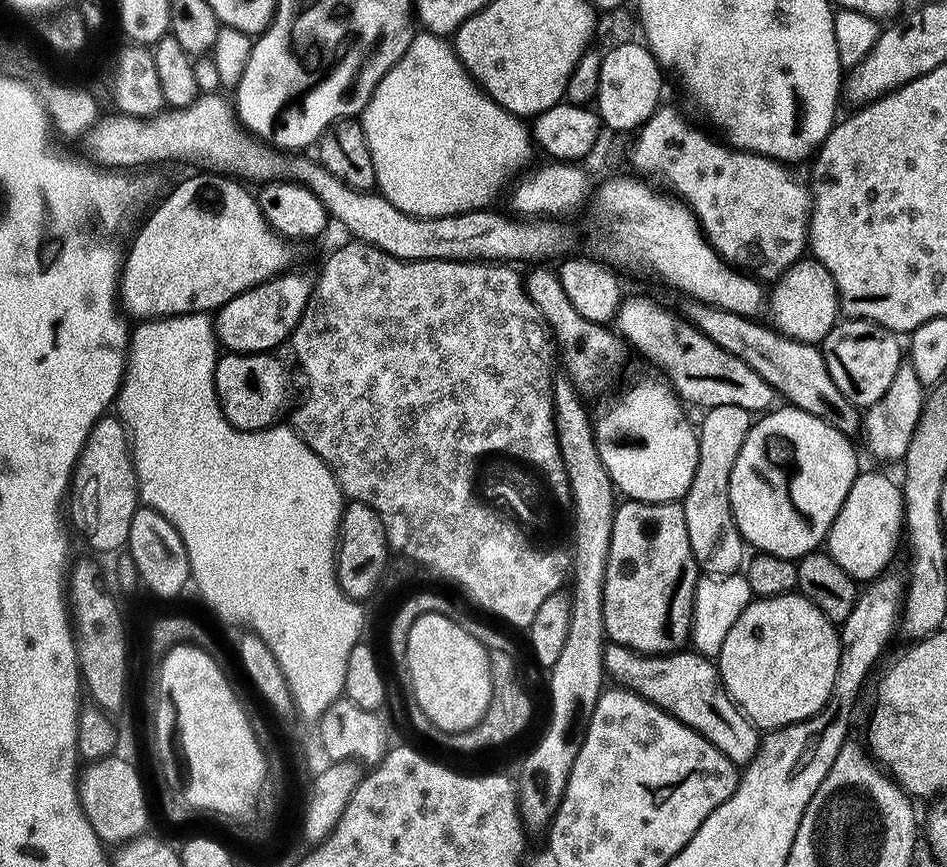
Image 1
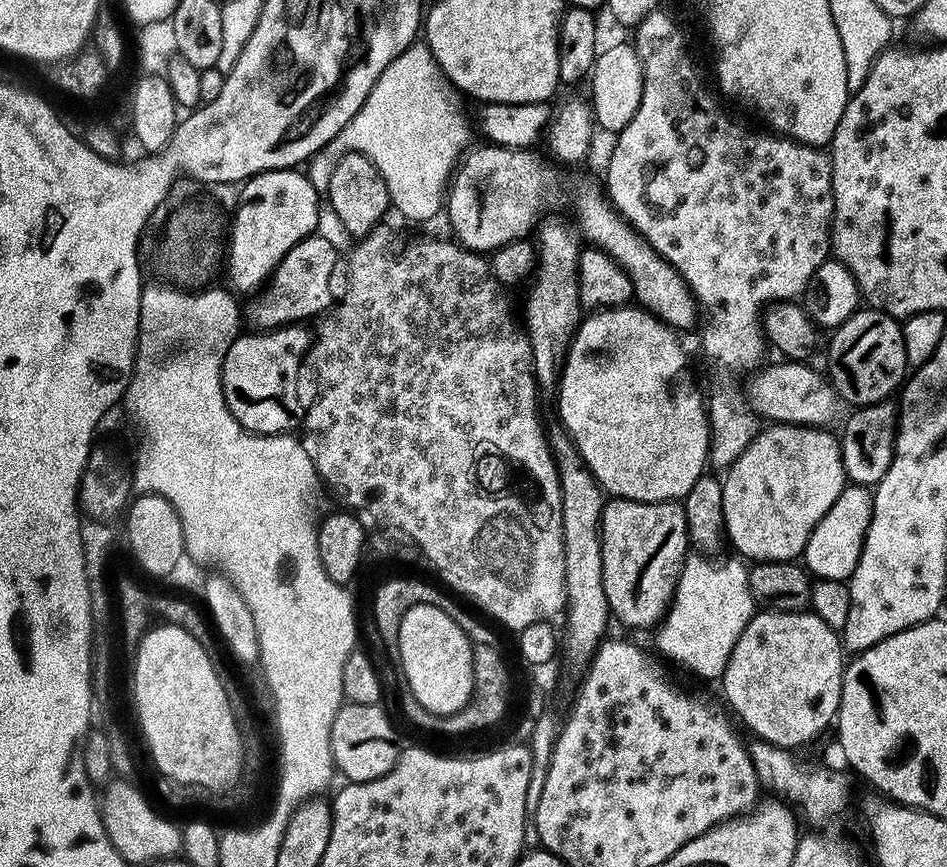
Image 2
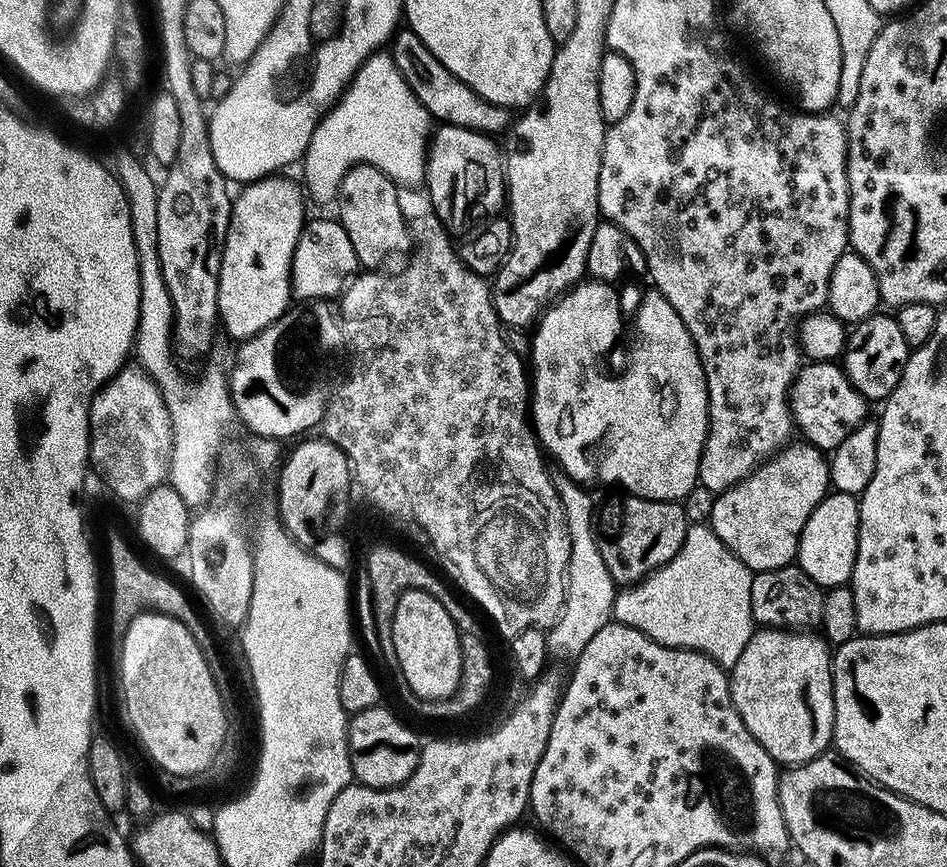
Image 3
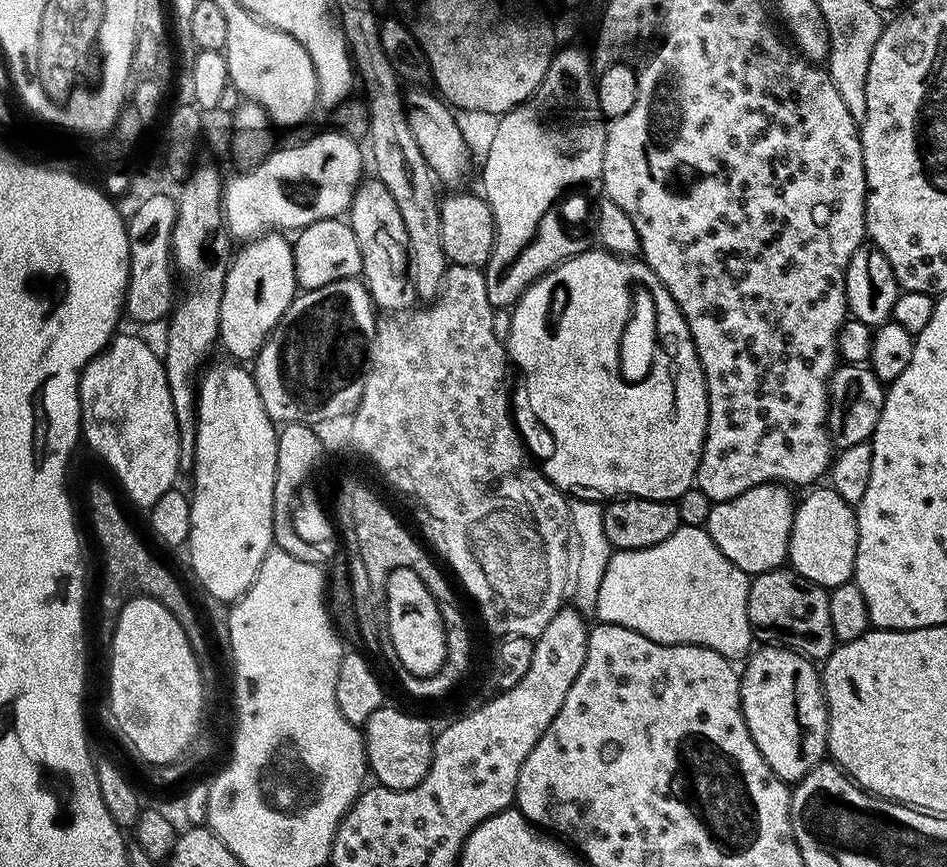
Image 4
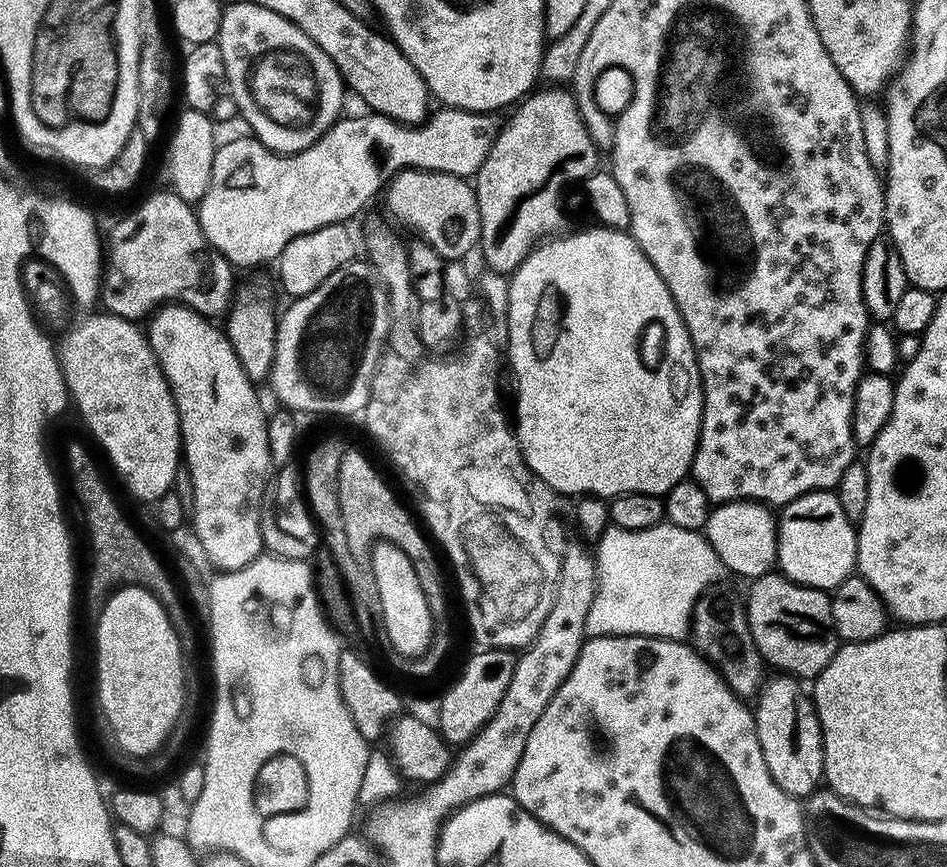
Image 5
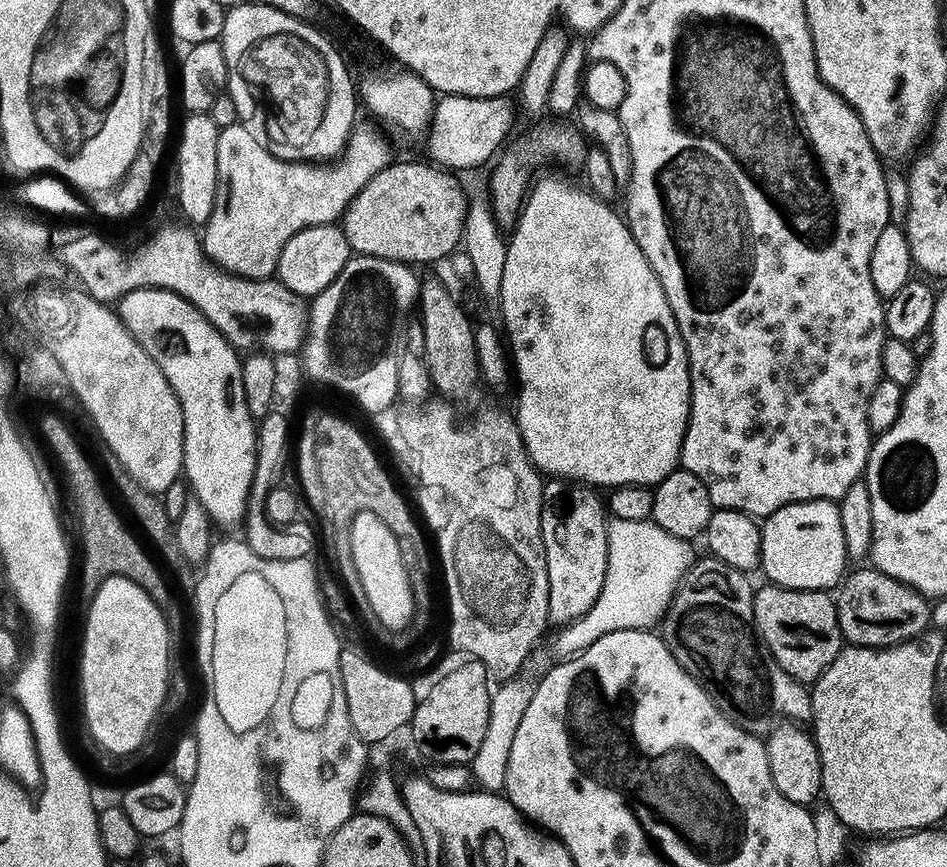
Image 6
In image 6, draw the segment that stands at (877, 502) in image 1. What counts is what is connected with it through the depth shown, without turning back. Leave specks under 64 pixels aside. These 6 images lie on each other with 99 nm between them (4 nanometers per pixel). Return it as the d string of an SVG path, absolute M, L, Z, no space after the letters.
M800 500L763 517L760 528L760 568L773 584L803 592L832 590L841 583L846 572L844 563L849 563L849 560L837 501Z

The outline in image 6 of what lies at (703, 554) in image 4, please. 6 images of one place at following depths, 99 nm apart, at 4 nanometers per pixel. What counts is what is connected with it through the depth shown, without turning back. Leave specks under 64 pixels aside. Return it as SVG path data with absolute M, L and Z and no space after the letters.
M611 517L607 526L607 568L602 593L582 619L568 625L568 642L586 642L589 649L603 634L614 630L655 627L695 561L692 546L680 536L662 530L651 519Z

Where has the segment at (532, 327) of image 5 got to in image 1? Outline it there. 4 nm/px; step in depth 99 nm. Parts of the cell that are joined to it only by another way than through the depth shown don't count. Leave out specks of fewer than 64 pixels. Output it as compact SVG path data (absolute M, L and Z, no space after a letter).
M644 376L637 382L637 384L630 385L629 388L626 389L625 392L622 393L621 396L618 397L617 400L601 414L600 420L604 423L604 425L602 425L601 428L599 425L598 428L600 457L606 466L608 476L612 479L613 485L615 485L621 493L624 491L626 494L625 497L627 497L628 500L643 500L646 504L671 504L673 502L683 501L686 490L690 490L690 482L696 473L696 467L698 466L698 454L700 453L700 442L698 439L697 429L693 427L693 425L691 428L691 426L684 421L684 409L686 409L685 405L682 403L680 396L677 395L677 392L668 380L661 378L660 376L659 378L656 376Z

